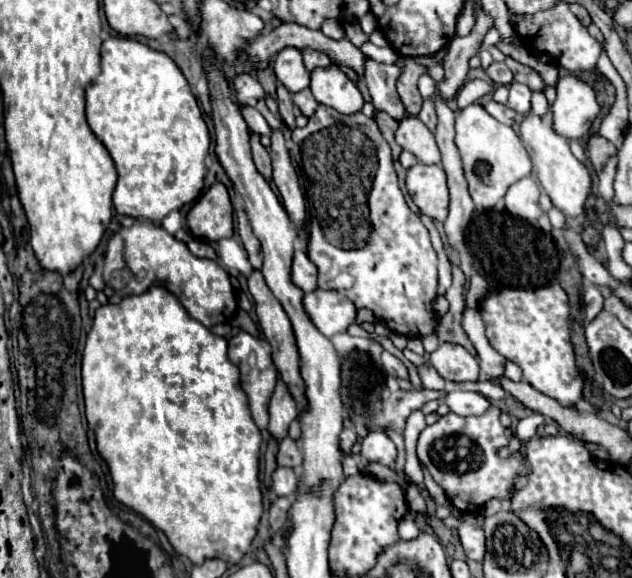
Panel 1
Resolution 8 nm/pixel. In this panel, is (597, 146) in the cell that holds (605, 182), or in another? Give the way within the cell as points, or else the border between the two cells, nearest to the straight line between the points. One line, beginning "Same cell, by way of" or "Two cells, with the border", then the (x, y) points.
Two cells, with the border (595, 176), (599, 175), (603, 171), (605, 165), (612, 156), (618, 154)

